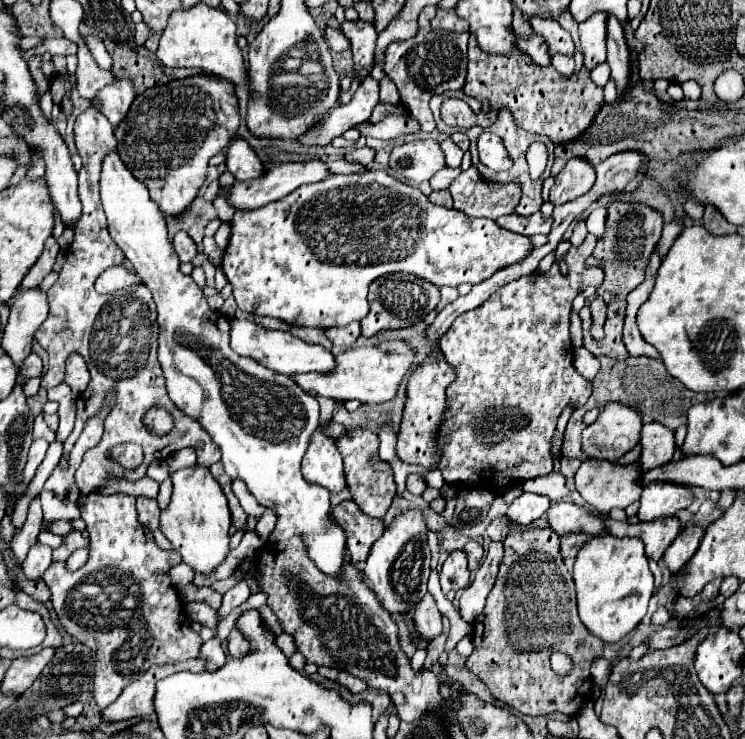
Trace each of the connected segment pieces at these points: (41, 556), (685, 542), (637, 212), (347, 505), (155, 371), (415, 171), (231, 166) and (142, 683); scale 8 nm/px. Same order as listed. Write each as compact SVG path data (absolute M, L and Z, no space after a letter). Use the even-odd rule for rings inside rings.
M36 542L36 546L30 548L26 560L22 562L22 570L24 570L26 578L40 580L42 574L46 572L46 568L50 566L50 562L52 562L52 548Z
M688 526L684 528L678 538L668 546L668 550L662 556L662 564L672 572L680 572L680 568L694 556L694 552L698 550L700 538L702 538L704 530L700 526Z
M616 198L608 204L606 232L604 232L602 238L598 238L598 244L596 244L594 254L592 254L596 260L600 260L600 266L606 272L602 286L598 286L598 290L596 290L596 294L608 302L608 318L606 318L606 324L604 324L606 336L602 340L594 340L592 334L590 334L592 316L589 306L585 305L579 312L579 316L582 318L582 326L584 326L584 348L590 350L594 356L604 354L604 356L610 356L614 360L628 358L628 352L626 352L624 342L622 342L626 294L642 282L644 268L648 264L648 258L650 258L654 246L660 240L662 226L664 226L664 218L662 218L662 212L658 212L656 208L650 208L646 204L638 204L638 202L622 202L622 200L616 200Z
M354 500L340 502L332 512L348 536L346 548L350 560L354 564L362 564L368 558L372 544L384 534L384 520L360 512L360 506Z
M90 104L78 118L74 126L76 134L76 148L82 158L82 170L78 172L78 194L82 200L82 216L74 224L74 242L70 246L70 252L66 256L66 264L60 270L60 278L56 284L48 290L48 302L50 302L50 314L44 320L44 324L36 332L36 342L48 352L48 372L40 378L40 388L50 390L58 386L64 380L64 360L68 354L78 352L84 356L92 380L88 384L88 390L80 396L82 410L76 410L76 424L70 436L64 442L64 454L60 460L60 466L68 466L68 456L82 434L82 428L86 420L90 420L94 414L102 410L106 404L110 392L116 392L116 406L110 410L104 422L104 436L100 444L84 454L84 460L80 468L76 471L76 484L82 494L88 495L96 491L104 484L107 476L122 476L128 480L139 480L146 476L148 464L158 458L168 458L180 448L192 446L200 458L202 466L212 464L212 456L220 456L220 450L212 442L212 438L204 432L204 428L184 416L168 400L166 384L164 384L164 374L156 358L156 338L158 338L158 324L156 324L156 306L152 302L152 294L144 284L134 284L126 290L118 290L112 294L100 296L94 290L96 278L110 266L122 264L124 262L124 252L116 248L116 242L112 240L108 232L108 222L100 204L100 194L98 194L98 180L100 180L100 162L104 154L112 148L116 148L116 138L112 124L108 118L96 108L96 104ZM160 404L160 408L168 408L172 412L172 418L176 424L172 426L172 432L168 436L152 436L148 428L144 428L142 418L148 408L154 408ZM116 444L140 444L144 448L144 460L135 470L124 470L122 466L108 457L108 451L112 450Z
M408 140L402 146L394 146L394 150L390 154L390 168L396 172L398 178L402 178L410 184L420 184L420 182L430 180L438 170L446 168L440 142L436 142L436 140Z
M234 136L226 148L226 170L236 176L236 180L252 180L264 174L262 162L252 150L252 146L242 138Z
M186 660L184 664L168 664L168 666L156 666L150 668L140 680L132 682L124 688L124 692L118 696L114 704L104 708L102 720L114 722L114 720L128 720L128 718L148 718L154 714L154 692L156 682L178 672L178 670L190 670L190 672L206 672L206 664L202 660Z

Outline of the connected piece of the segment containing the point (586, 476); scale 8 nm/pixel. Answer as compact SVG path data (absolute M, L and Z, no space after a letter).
M584 460L580 470L576 472L576 490L582 494L582 498L598 512L610 512L612 508L626 508L632 502L640 500L644 484L640 484L640 476L644 470L640 468L640 462L632 464L618 464L610 460Z

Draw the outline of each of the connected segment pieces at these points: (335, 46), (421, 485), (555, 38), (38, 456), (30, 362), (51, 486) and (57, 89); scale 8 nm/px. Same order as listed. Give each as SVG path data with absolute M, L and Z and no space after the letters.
M326 26L324 36L326 36L326 40L328 40L328 46L330 46L334 52L342 52L342 50L346 50L346 48L350 46L348 38L346 38L340 30L334 30L334 28L330 28L330 26Z
M410 474L406 480L406 489L414 494L421 495L427 488L424 478L419 474Z
M532 18L530 26L538 36L544 36L544 42L548 44L548 54L556 56L574 56L574 42L570 34L556 22L556 20L544 20L544 18Z
M37 439L32 442L28 452L27 465L21 474L20 484L28 484L30 482L38 466L45 458L48 447L49 444L44 439Z
M30 354L24 358L24 364L20 364L18 368L20 376L24 376L24 380L30 380L30 378L38 378L42 374L42 360L38 354Z
M60 466L54 468L54 472L50 474L50 478L46 480L44 488L54 492L58 498L64 498L68 494L68 488L74 484L74 476L70 470L62 470Z
M62 76L54 78L54 80L52 80L52 86L50 86L50 90L52 90L52 100L54 100L56 104L60 104L60 100L62 100L62 98L64 98L64 94L66 94L64 78L62 78Z

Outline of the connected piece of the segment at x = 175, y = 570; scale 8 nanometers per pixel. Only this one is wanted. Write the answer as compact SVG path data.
M176 564L168 570L168 576L172 580L174 586L186 586L192 582L194 574L192 574L192 568L188 564Z

